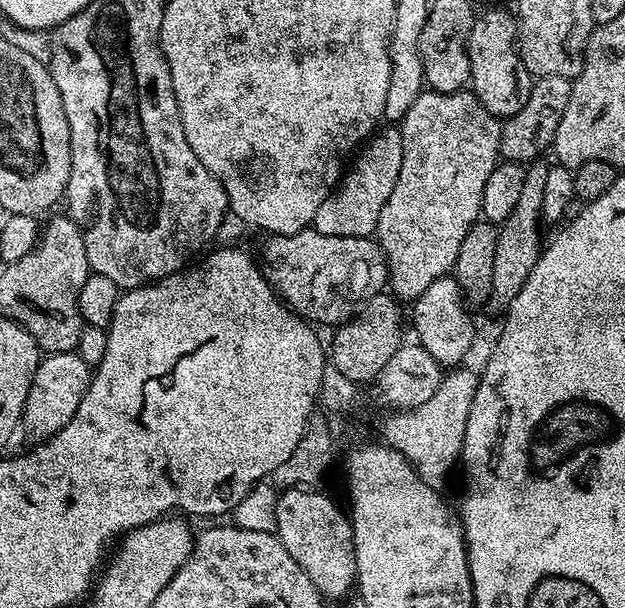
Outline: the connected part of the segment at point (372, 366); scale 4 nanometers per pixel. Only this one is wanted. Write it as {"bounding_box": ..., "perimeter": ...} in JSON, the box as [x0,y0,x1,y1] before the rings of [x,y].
{"bounding_box":[330,293,402,384],"perimeter":[[[391,293],[375,294],[348,321],[335,327],[333,334],[336,335],[332,338],[332,346],[330,342],[330,364],[338,368],[338,372],[342,372],[346,380],[357,384],[375,383],[382,368],[390,364],[390,356],[394,356],[394,352],[398,352],[402,344],[399,305],[401,303]]]}

